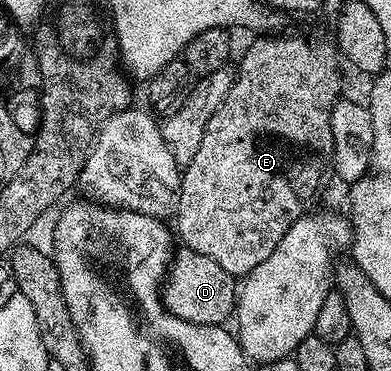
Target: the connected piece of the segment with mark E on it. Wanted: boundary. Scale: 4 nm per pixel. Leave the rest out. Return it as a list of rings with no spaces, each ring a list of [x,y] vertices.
[[[273,33],[268,37],[257,37],[253,44],[245,51],[245,56],[241,59],[241,64],[235,67],[235,74],[233,77],[233,84],[227,93],[227,97],[223,101],[223,105],[219,105],[219,109],[215,109],[215,113],[211,117],[211,121],[207,121],[207,129],[203,133],[203,142],[199,144],[199,149],[195,152],[195,157],[191,157],[191,161],[184,164],[183,174],[181,177],[181,192],[179,192],[179,201],[177,202],[177,210],[175,212],[175,220],[177,219],[177,227],[175,226],[176,234],[179,236],[186,248],[195,253],[203,253],[203,257],[211,257],[211,261],[215,261],[223,269],[227,269],[227,273],[234,277],[244,277],[251,273],[251,269],[255,269],[255,265],[260,265],[262,261],[267,261],[267,257],[271,257],[271,253],[275,253],[275,245],[279,245],[279,241],[283,241],[283,233],[287,233],[287,229],[291,229],[291,225],[295,225],[295,221],[301,218],[310,210],[309,207],[313,203],[313,198],[321,191],[321,182],[325,179],[325,171],[327,175],[327,168],[333,162],[333,142],[331,141],[331,109],[333,104],[337,102],[341,91],[341,71],[337,68],[339,64],[339,52],[332,42],[324,43],[321,39],[304,39],[301,35],[281,35],[282,33]]]

